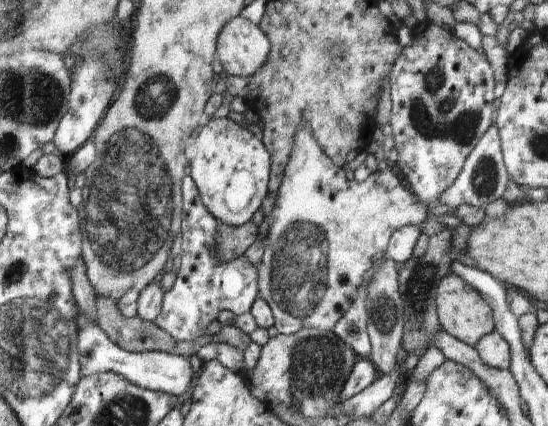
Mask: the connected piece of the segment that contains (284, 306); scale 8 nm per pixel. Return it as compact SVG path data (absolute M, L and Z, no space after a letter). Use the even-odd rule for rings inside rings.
M307 124L299 126L293 142L293 152L289 164L285 168L284 178L277 192L277 200L273 206L269 232L263 240L265 254L259 272L259 296L263 298L273 312L274 326L280 334L291 335L301 328L319 328L333 331L335 324L349 310L363 282L365 272L377 260L384 258L391 236L403 226L420 227L427 219L427 209L398 180L392 170L377 170L364 182L347 180L344 167L337 167L319 147L312 129ZM321 238L325 250L311 250L313 246L321 246Z

